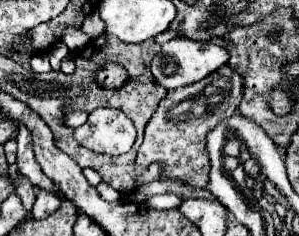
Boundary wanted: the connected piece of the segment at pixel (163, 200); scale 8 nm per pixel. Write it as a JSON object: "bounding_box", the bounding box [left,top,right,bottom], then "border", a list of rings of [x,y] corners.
{"bounding_box":[146,192,184,210],"border":[[[168,192],[168,194],[152,196],[152,198],[146,202],[146,206],[148,206],[148,208],[156,208],[156,210],[170,210],[170,208],[178,208],[180,202],[184,202],[182,196]]]}

